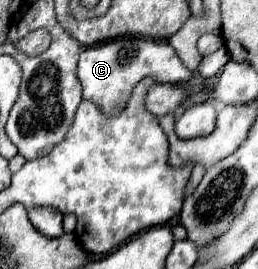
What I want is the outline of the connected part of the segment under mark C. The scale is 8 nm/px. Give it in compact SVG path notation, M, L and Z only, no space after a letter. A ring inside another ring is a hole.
M120 38L92 46L86 48L78 60L78 80L84 84L82 98L94 102L106 116L118 116L124 110L134 86L146 76L164 84L182 84L192 78L192 70L182 64L174 50L148 50L148 40L144 38Z

